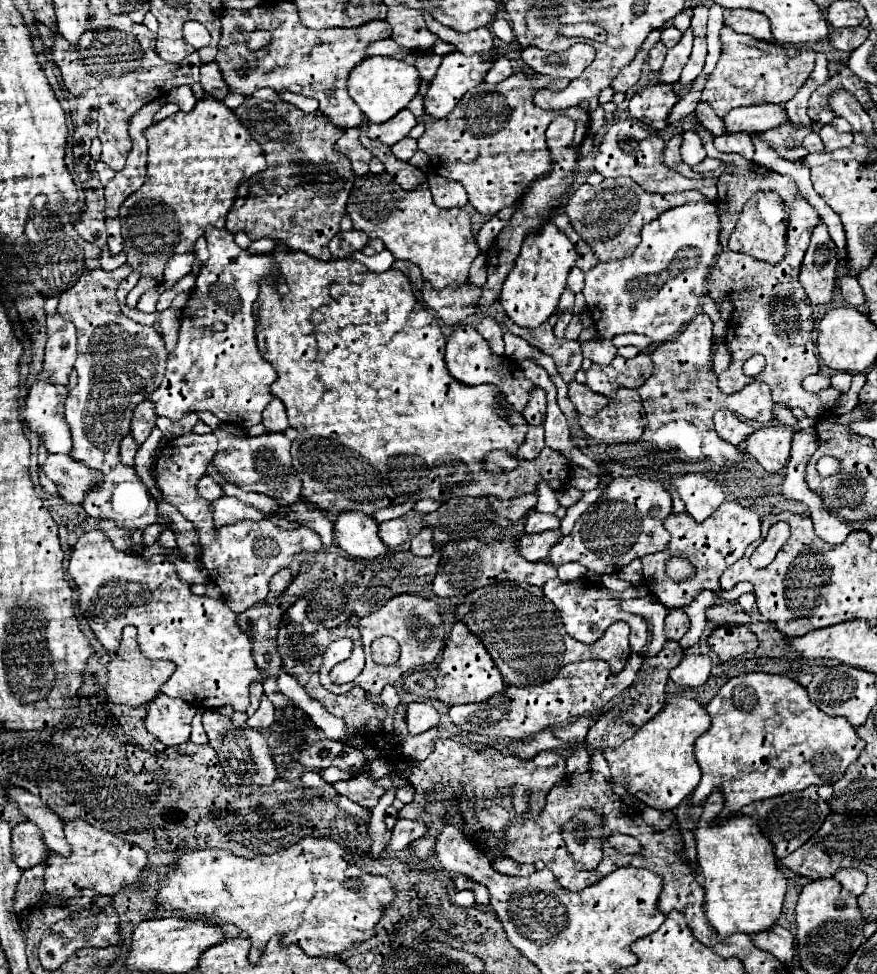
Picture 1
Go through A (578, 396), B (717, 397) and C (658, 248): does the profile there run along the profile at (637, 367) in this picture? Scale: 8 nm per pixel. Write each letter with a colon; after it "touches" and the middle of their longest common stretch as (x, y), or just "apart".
A: touches (597, 393)
B: touches (651, 372)
C: touches (604, 365)

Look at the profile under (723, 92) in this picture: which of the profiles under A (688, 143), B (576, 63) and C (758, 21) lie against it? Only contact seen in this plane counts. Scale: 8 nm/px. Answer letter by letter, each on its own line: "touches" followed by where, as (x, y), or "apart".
A: apart
B: apart
C: touches (748, 34)

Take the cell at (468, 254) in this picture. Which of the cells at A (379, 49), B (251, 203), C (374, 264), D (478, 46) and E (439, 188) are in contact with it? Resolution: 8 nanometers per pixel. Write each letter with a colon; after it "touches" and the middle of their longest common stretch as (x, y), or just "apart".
A: apart
B: touches (346, 202)
C: touches (391, 253)
D: apart
E: touches (435, 203)

